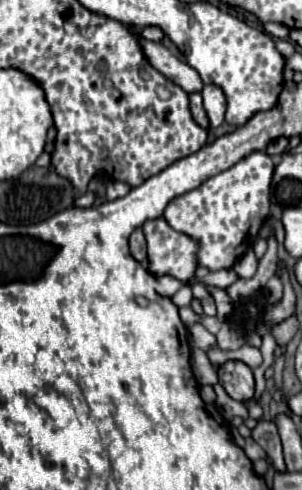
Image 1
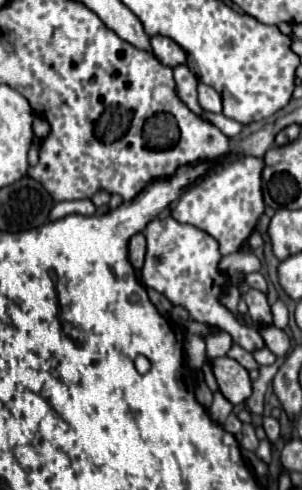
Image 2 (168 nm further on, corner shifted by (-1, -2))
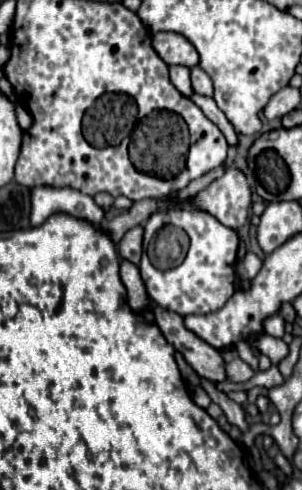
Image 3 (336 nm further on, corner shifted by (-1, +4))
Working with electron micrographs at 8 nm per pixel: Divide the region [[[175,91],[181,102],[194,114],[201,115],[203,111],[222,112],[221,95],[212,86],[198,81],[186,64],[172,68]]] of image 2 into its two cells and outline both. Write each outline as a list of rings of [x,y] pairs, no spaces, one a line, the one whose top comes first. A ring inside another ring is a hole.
[[[186,64],[175,66],[175,68],[172,68],[172,72],[177,97],[194,114],[201,115],[204,110],[202,110],[198,102],[198,79],[195,77],[195,74],[191,73],[190,68]]]
[[[198,81],[198,102],[202,110],[212,113],[222,112],[221,95],[218,94],[212,86]]]

